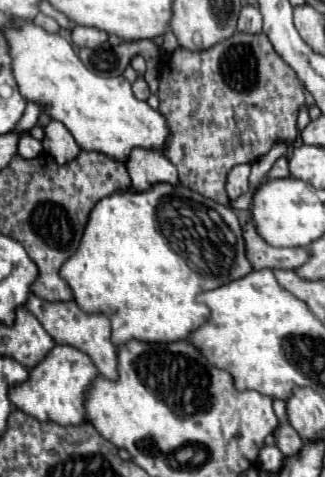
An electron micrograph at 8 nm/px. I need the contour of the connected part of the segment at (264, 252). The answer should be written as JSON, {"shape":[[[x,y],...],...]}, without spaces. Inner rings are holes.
{"shape":[[[247,223],[243,227],[243,237],[247,245],[247,259],[255,269],[299,269],[309,259],[307,247],[271,247],[263,241],[263,237],[257,233],[253,223]]]}

